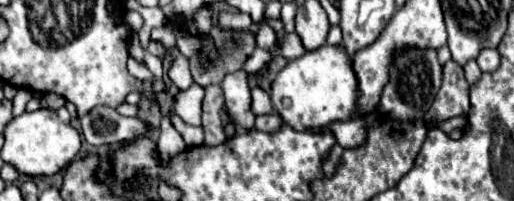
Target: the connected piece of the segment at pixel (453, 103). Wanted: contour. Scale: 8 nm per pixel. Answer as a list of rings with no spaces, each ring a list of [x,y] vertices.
[[[448,61],[442,73],[442,87],[428,109],[428,119],[448,119],[456,115],[466,115],[470,109],[468,101],[468,81],[464,69],[456,61]]]

